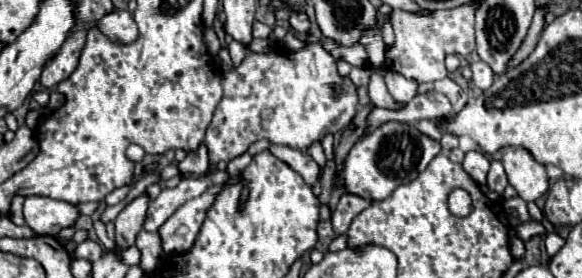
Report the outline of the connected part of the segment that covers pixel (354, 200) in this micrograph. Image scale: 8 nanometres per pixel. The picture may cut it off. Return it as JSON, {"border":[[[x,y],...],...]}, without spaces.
{"border":[[[343,193],[335,211],[333,211],[333,217],[331,217],[331,223],[333,223],[333,229],[335,233],[347,233],[353,217],[357,213],[361,213],[363,209],[367,209],[371,205],[371,201],[367,203],[367,199],[359,197],[359,195],[353,195],[353,193]]]}

